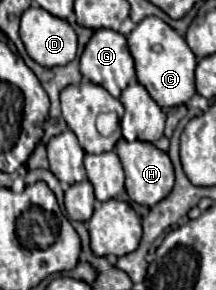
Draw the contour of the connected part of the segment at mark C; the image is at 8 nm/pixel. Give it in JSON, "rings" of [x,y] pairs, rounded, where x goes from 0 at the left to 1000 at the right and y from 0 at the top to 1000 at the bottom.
{"rings":[[[676,59],[593,121],[593,169],[620,203],[639,286],[694,321],[694,334],[750,376],[833,369],[889,341],[889,328],[907,321],[907,286],[898,286],[907,197],[861,155],[852,128],[824,121],[778,79],[759,79],[731,59]]]}

